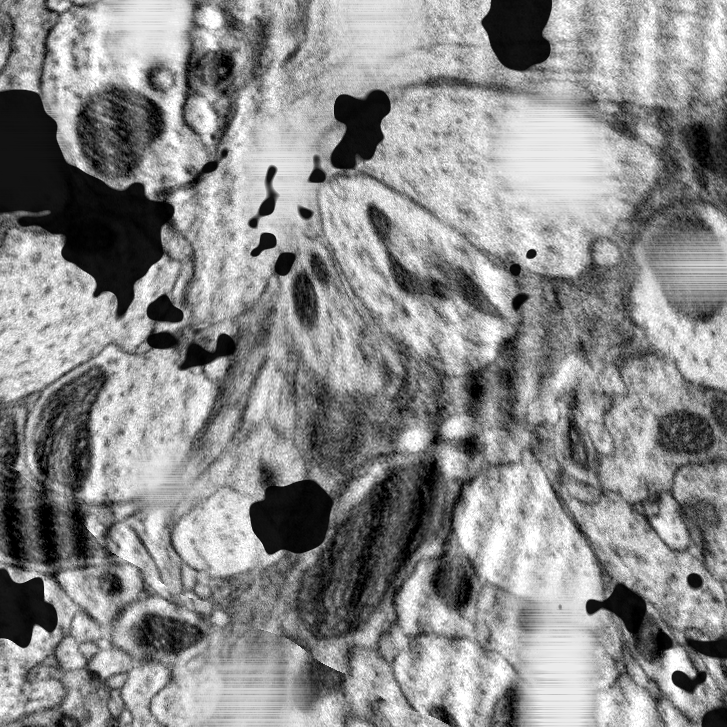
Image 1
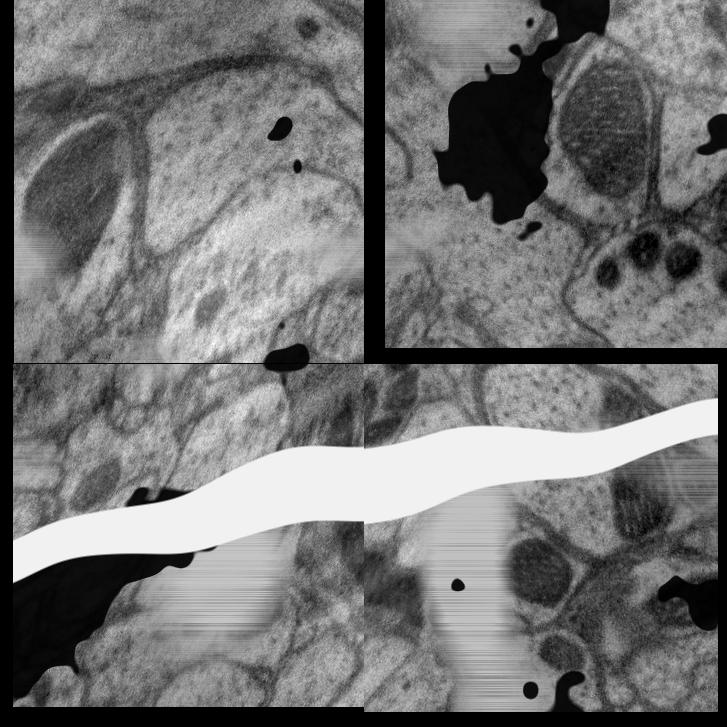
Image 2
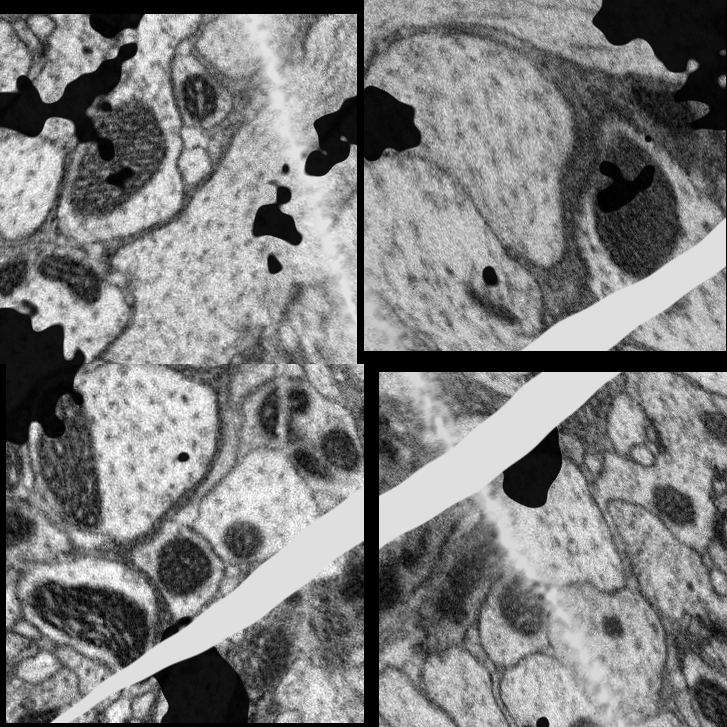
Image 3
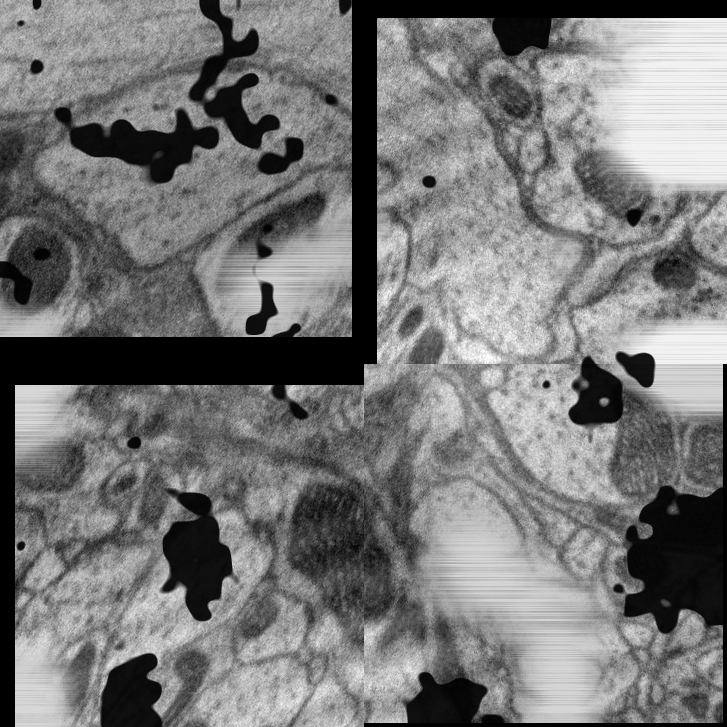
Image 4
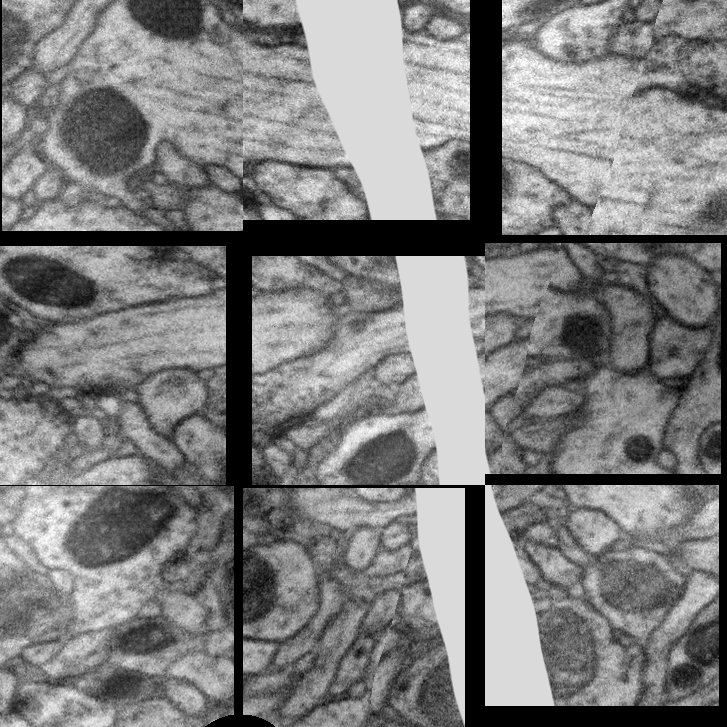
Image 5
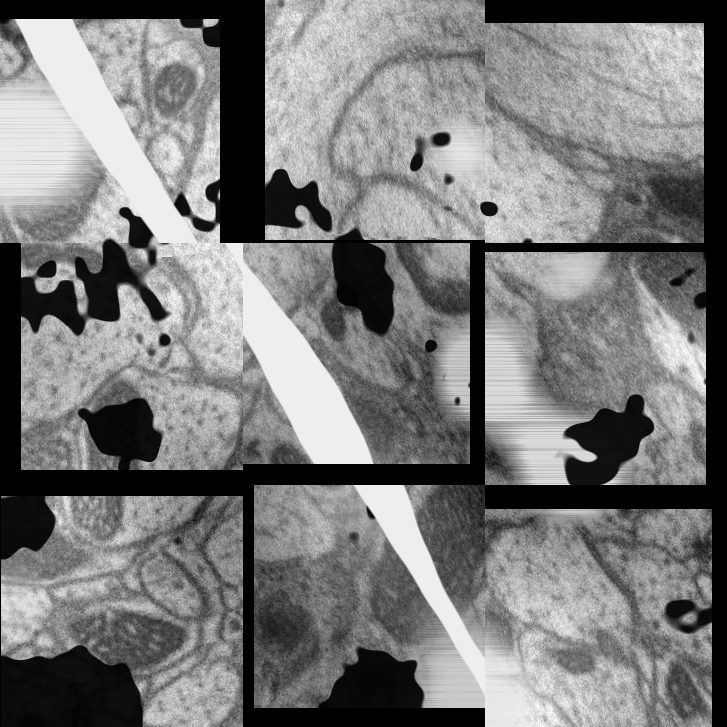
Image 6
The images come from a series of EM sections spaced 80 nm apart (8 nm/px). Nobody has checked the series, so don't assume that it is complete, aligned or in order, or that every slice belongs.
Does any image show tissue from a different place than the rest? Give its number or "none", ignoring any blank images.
5

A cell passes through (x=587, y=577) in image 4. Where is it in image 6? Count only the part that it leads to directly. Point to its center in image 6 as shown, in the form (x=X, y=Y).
(x=163, y=579)

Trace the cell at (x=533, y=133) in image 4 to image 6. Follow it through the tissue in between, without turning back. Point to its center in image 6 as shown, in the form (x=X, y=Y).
(x=167, y=157)

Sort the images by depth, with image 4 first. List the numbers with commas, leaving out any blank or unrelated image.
4, 1, 6, 3, 2

